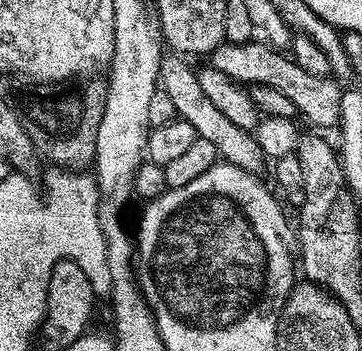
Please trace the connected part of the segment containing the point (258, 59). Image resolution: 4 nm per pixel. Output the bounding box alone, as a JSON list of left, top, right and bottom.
[208,39,343,130]

